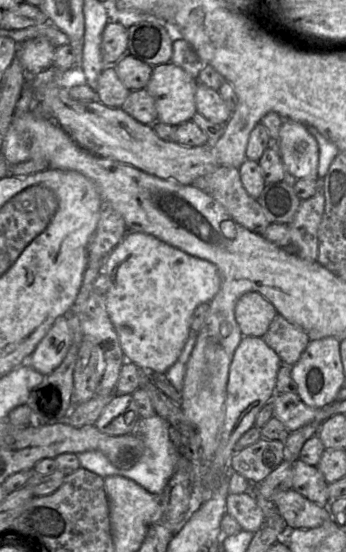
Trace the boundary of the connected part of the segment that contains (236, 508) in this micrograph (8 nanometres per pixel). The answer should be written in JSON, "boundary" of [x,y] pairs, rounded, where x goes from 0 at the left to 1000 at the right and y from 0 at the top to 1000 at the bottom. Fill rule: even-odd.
{"boundary":[[[720,889],[699,895],[662,895],[653,904],[653,931],[673,937],[699,960],[740,966],[763,947],[763,933]]]}

